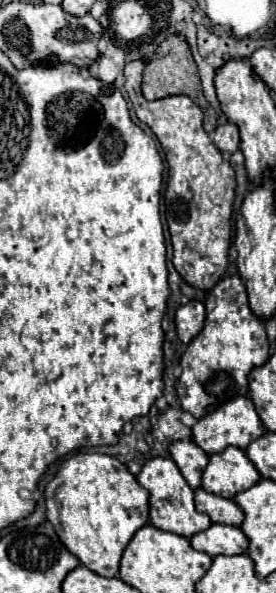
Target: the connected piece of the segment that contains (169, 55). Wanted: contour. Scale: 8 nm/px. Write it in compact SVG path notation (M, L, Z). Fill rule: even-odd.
M169 35L153 53L153 59L147 63L145 71L143 71L143 97L153 101L153 99L161 99L161 97L169 97L169 95L187 95L191 97L191 101L203 111L205 119L205 131L213 133L217 127L217 113L215 109L209 105L209 101L205 101L203 91L201 91L201 81L199 81L199 71L197 65L193 61L193 55L189 51L189 45L183 37L179 35Z

